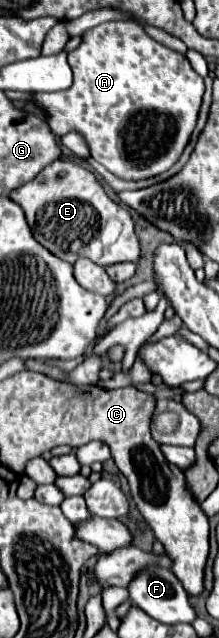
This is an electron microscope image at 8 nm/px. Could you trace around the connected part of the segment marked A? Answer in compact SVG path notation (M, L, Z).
M109 21L89 29L81 45L69 53L73 85L65 91L35 93L33 99L47 113L51 131L61 137L69 131L79 133L95 161L105 165L113 175L139 181L167 171L183 153L197 121L203 97L203 77L195 73L185 55L161 47L135 21Z

